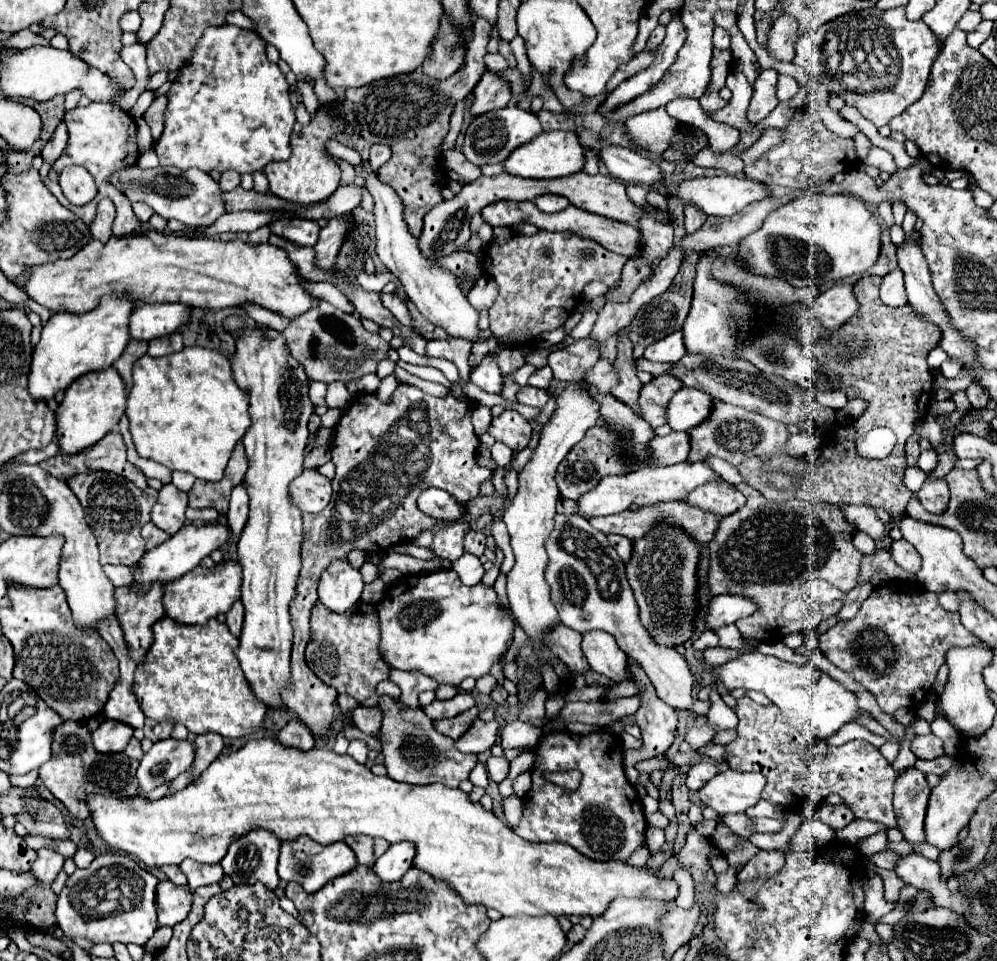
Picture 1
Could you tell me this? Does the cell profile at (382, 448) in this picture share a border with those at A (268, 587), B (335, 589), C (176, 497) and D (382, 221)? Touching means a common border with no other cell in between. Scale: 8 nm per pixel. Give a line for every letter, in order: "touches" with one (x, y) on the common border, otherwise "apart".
A: touches (289, 612)
B: touches (323, 572)
C: apart
D: touches (460, 338)

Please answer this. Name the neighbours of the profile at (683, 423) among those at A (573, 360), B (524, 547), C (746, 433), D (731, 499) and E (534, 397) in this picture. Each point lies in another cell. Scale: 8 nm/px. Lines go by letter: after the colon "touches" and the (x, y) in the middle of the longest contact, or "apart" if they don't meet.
A: apart
B: apart
C: touches (706, 419)
D: apart
E: apart

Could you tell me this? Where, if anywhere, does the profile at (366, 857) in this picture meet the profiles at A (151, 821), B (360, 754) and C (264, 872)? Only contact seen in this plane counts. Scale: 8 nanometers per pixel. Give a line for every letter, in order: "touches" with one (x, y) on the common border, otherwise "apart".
A: touches (359, 834)
B: apart
C: apart

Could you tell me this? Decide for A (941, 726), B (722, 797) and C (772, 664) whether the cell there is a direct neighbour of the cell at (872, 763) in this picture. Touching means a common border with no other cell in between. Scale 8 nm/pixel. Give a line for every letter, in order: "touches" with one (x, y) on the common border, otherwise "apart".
A: apart
B: touches (751, 771)
C: touches (816, 737)

